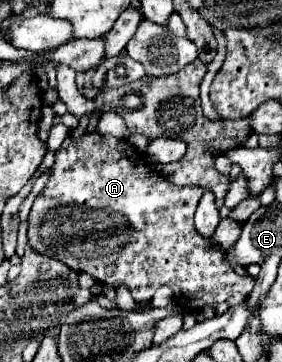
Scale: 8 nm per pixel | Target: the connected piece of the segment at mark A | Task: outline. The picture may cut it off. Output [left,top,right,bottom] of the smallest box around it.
[29,131,255,311]

